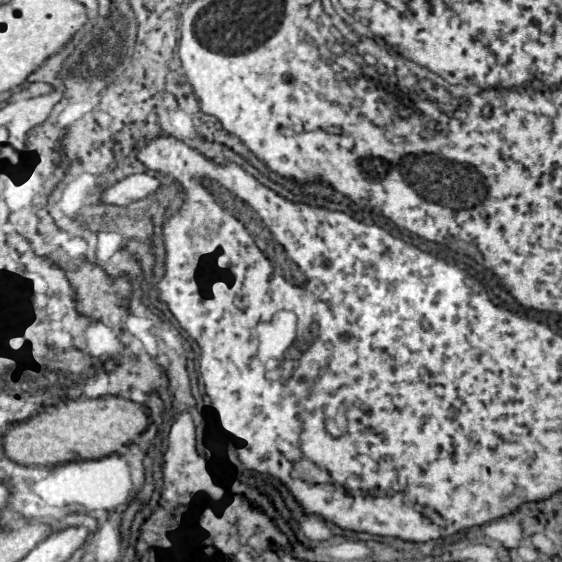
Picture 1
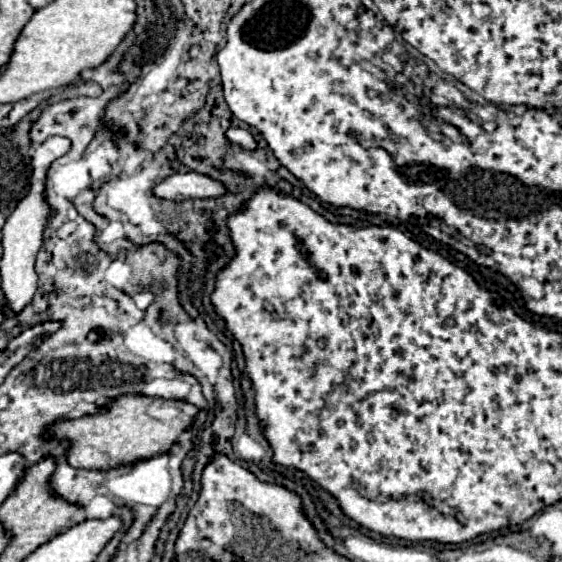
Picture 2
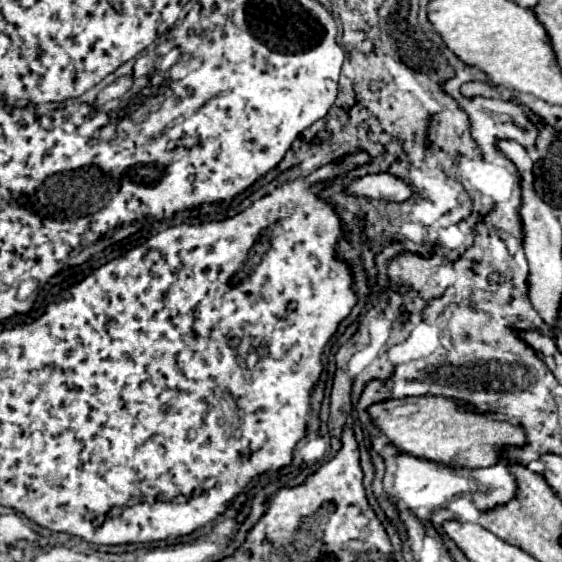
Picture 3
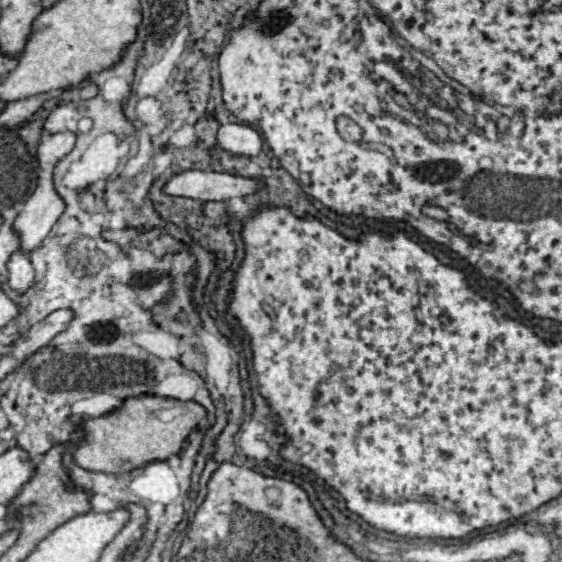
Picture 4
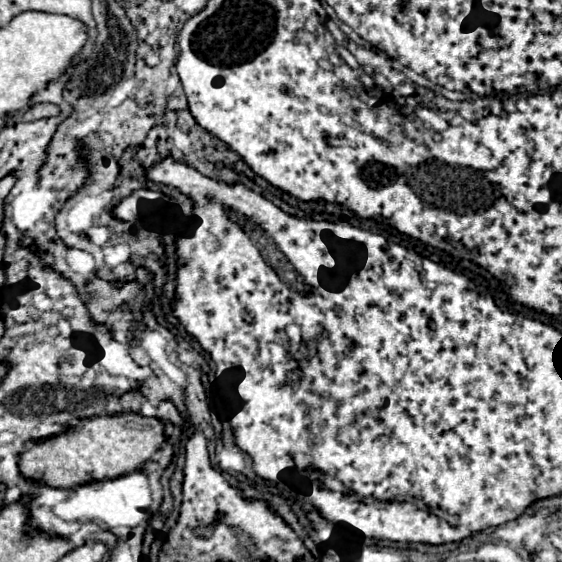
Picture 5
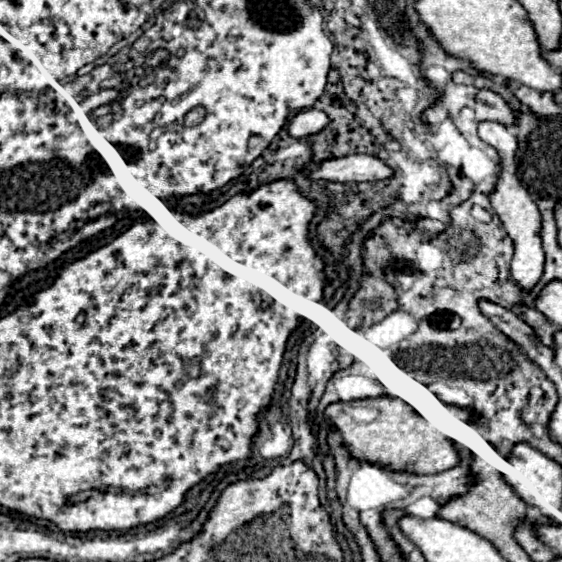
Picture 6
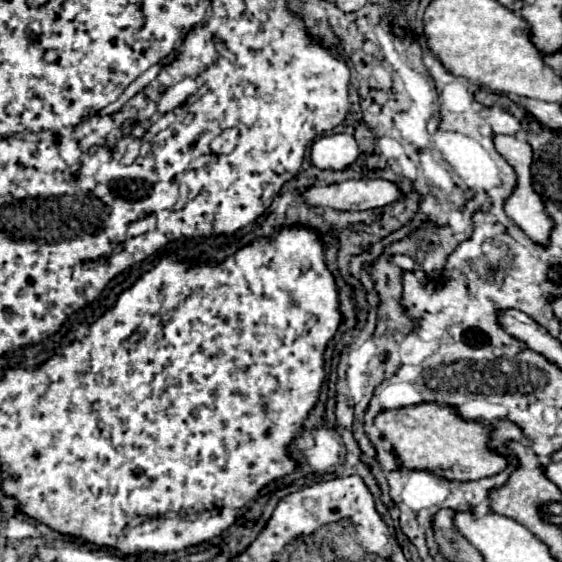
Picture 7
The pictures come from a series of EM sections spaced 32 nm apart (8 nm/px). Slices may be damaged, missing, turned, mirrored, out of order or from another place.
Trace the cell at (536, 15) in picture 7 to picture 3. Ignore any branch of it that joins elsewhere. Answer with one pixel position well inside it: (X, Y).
(553, 11)

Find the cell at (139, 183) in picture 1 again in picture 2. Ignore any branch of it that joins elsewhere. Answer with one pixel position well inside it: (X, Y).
(179, 186)

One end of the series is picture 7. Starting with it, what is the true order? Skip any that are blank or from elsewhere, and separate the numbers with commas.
7, 4, 6, 2, 3, 5, 1

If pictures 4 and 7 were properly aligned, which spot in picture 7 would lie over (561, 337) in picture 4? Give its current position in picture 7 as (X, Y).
(18, 360)

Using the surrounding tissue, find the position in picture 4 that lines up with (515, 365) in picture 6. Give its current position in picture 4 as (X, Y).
(28, 376)

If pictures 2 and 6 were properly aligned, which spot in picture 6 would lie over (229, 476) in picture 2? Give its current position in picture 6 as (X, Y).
(294, 478)

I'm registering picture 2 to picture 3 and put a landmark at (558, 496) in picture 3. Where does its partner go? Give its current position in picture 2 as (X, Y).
(3, 496)

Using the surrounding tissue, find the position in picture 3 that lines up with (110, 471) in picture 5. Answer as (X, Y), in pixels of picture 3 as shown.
(437, 452)

